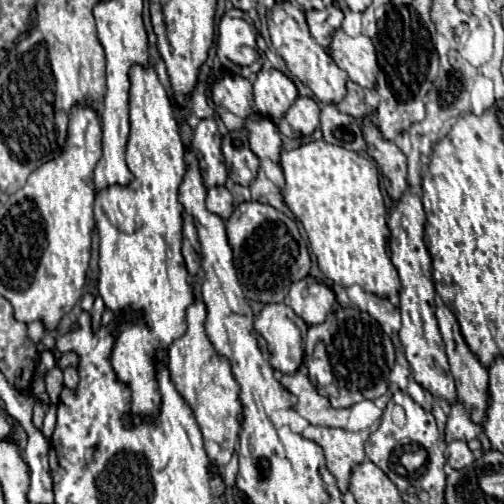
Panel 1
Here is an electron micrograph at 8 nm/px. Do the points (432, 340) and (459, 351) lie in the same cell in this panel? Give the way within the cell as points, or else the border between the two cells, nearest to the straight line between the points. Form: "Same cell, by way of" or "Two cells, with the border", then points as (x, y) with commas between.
Two cells, with the border (437, 303), (435, 316), (442, 339), (444, 340), (449, 370), (456, 384), (459, 402)

